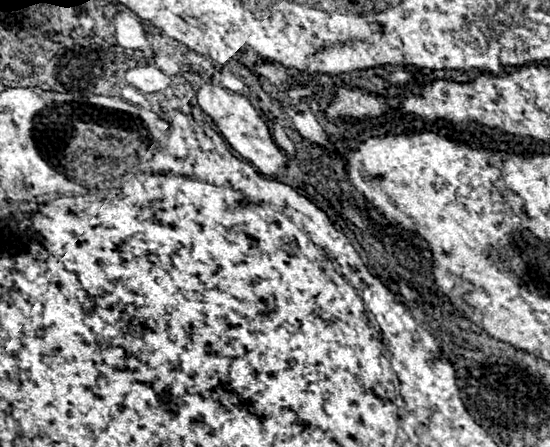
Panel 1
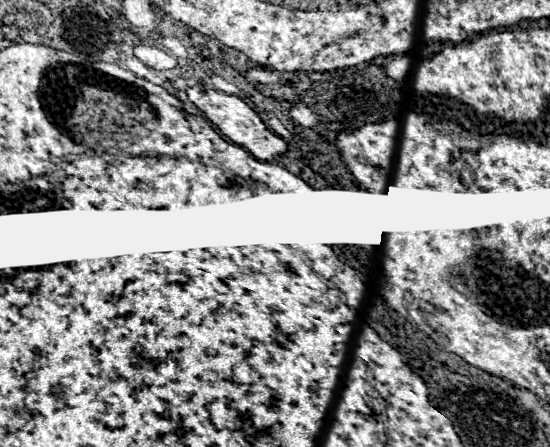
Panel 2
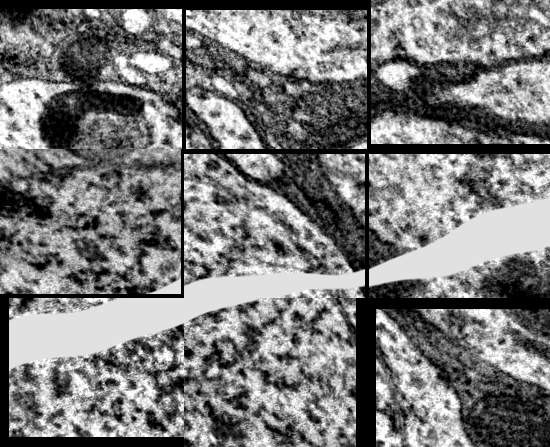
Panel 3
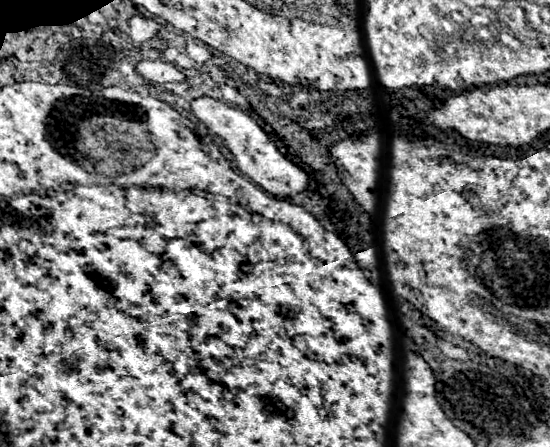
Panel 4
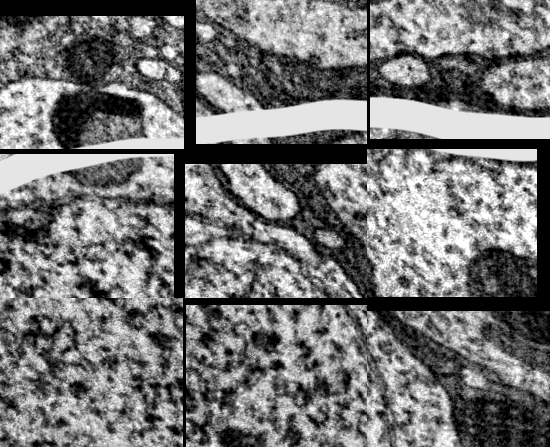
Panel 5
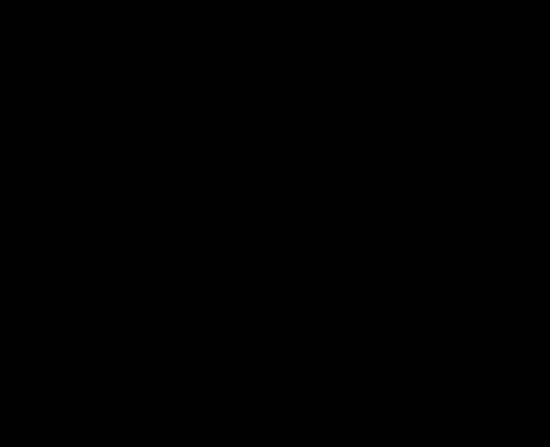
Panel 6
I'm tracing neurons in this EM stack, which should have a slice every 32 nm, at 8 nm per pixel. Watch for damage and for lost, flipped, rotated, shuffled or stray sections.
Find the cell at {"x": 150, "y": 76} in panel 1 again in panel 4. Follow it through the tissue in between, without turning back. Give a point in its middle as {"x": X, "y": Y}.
{"x": 157, "y": 71}

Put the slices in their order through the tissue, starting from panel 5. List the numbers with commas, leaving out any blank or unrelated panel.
5, 4, 3, 2, 1

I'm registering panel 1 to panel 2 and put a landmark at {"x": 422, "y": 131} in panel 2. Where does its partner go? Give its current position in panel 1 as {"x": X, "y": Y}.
{"x": 456, "y": 149}

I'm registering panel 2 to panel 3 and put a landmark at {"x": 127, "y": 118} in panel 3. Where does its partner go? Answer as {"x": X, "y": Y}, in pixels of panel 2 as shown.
{"x": 131, "y": 101}

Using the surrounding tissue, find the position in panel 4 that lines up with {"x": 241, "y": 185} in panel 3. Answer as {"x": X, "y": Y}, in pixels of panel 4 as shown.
{"x": 258, "y": 202}

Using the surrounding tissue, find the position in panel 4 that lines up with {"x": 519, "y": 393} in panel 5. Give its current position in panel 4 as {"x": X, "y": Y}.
{"x": 505, "y": 365}

